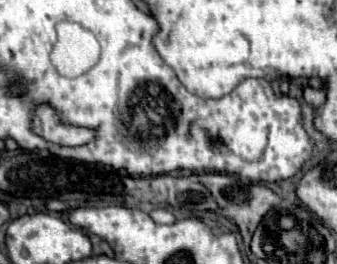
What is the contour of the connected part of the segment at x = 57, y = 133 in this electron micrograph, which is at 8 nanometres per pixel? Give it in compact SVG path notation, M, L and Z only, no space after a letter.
M42 102L40 106L32 108L32 132L48 142L54 142L58 146L70 146L70 148L96 140L96 130L80 128L64 122L58 110L52 110L48 102Z

